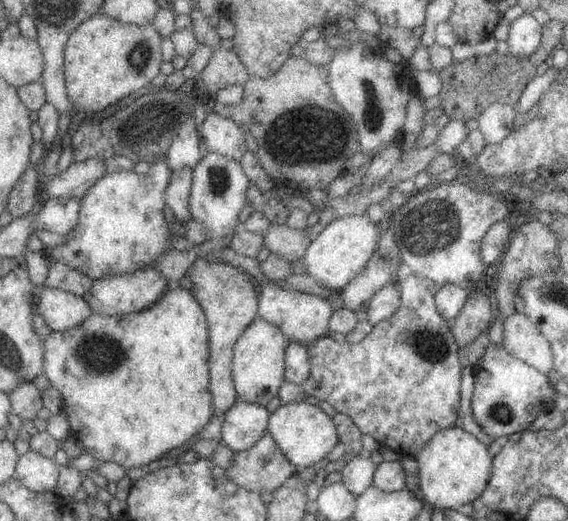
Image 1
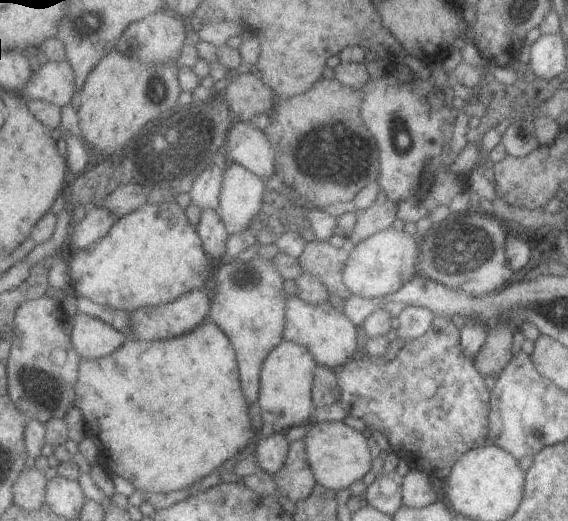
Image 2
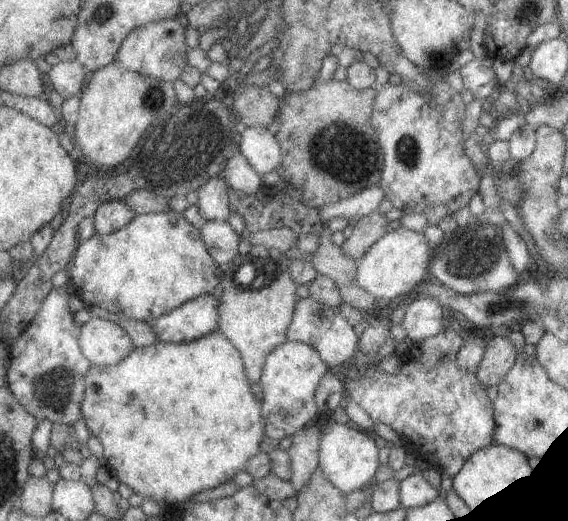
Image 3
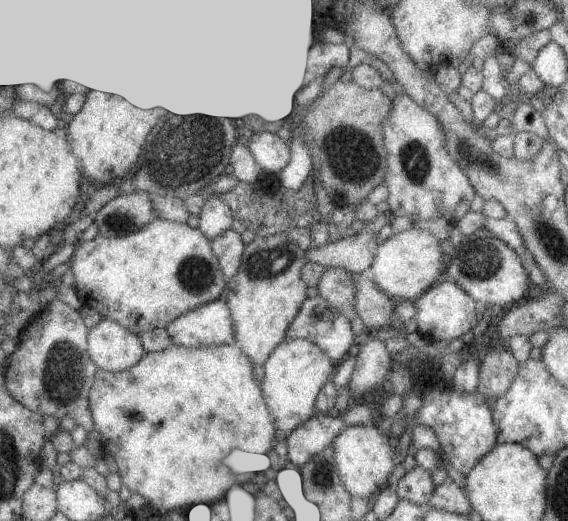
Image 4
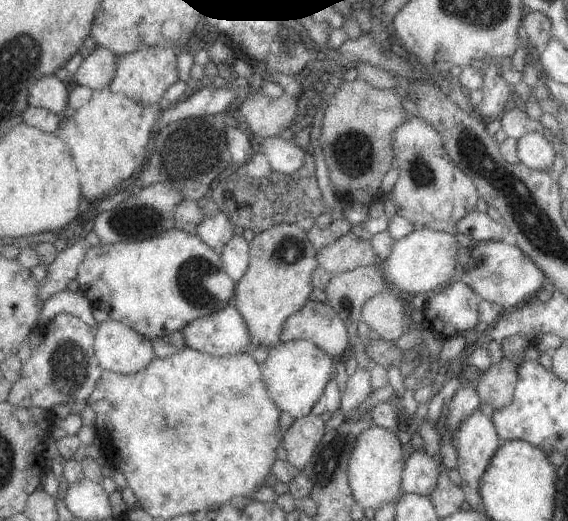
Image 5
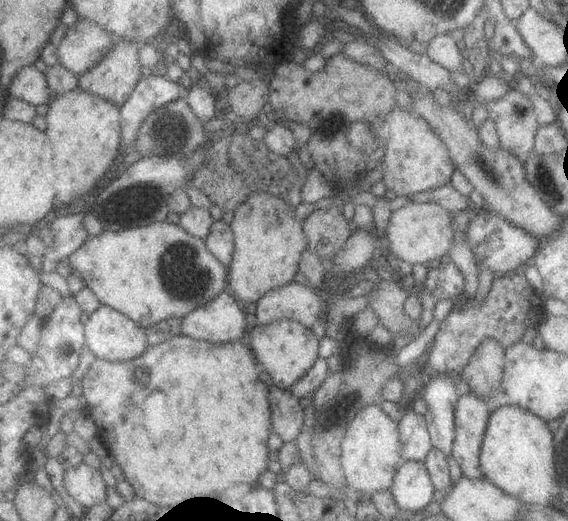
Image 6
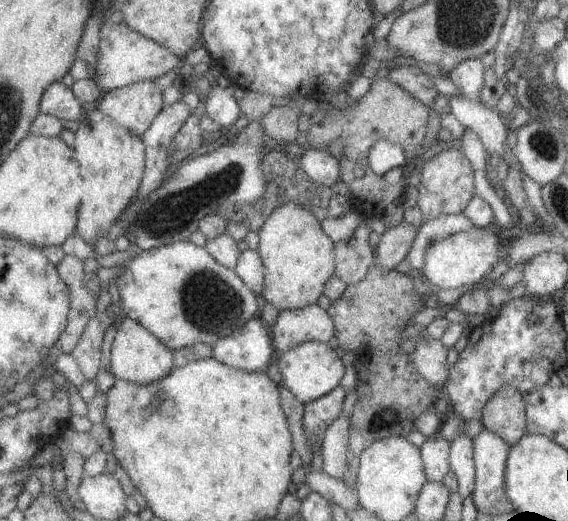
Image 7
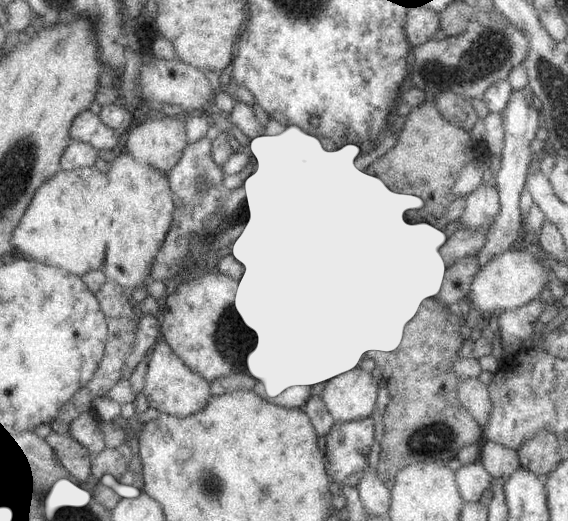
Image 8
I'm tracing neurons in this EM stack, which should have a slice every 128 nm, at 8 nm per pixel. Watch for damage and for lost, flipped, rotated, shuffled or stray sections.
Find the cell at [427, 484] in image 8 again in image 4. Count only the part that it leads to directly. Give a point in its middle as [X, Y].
[365, 458]

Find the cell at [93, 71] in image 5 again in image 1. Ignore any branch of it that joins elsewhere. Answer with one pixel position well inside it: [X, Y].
[21, 61]

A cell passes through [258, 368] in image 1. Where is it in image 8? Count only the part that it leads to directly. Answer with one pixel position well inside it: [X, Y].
[352, 396]

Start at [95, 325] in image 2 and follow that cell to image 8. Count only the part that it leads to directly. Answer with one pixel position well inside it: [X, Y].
[172, 387]

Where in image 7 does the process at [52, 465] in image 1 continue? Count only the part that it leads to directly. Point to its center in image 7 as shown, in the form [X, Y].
[104, 497]

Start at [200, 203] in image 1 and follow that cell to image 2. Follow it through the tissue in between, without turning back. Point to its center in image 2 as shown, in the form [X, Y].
[242, 199]

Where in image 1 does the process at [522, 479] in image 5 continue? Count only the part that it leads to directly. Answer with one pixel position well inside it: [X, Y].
[454, 468]

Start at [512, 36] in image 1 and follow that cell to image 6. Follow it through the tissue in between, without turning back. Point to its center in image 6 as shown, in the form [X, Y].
[551, 47]

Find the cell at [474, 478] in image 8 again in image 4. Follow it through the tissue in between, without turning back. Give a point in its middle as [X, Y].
[416, 485]

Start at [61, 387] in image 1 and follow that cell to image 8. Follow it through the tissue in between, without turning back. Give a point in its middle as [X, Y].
[244, 481]

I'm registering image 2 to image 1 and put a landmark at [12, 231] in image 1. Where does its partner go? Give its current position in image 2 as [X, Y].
[33, 254]

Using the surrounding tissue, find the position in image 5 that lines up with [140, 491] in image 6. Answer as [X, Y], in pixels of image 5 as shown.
[151, 507]

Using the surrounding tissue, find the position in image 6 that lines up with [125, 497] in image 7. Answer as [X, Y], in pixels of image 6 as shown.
[113, 482]

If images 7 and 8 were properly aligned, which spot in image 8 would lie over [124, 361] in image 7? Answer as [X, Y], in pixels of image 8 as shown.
[152, 387]

